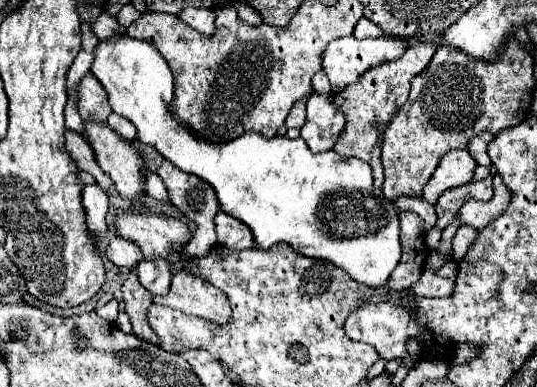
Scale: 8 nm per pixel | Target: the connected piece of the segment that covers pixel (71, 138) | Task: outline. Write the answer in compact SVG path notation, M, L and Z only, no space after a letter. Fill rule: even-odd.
M67 130L65 132L65 148L69 150L71 158L75 158L77 166L83 172L89 172L103 190L109 190L111 188L113 180L109 180L109 176L99 168L99 164L95 162L95 156L93 156L91 146L85 142L85 138L81 134L77 134L73 130Z

